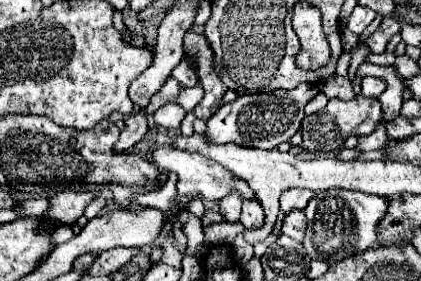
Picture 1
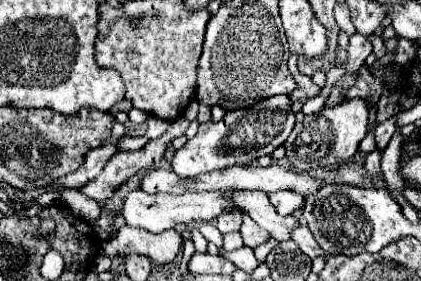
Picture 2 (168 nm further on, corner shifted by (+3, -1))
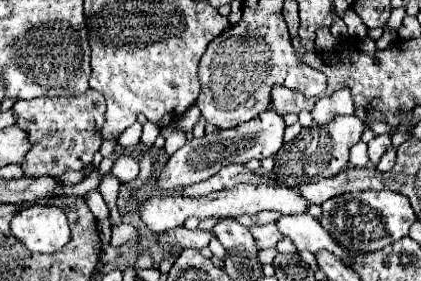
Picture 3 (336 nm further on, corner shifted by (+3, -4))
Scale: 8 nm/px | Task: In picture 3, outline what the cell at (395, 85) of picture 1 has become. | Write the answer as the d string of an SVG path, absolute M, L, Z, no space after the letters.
M384 134L384 136L376 136L374 140L368 142L368 156L370 156L370 162L372 164L378 164L380 162L380 156L384 154L384 150L390 146L390 136Z

